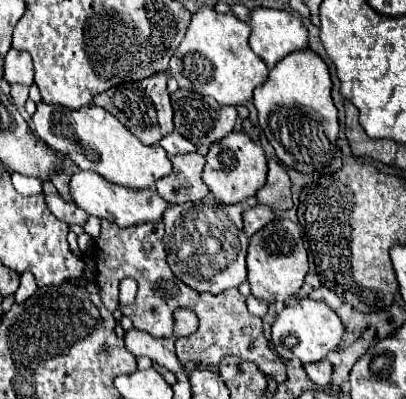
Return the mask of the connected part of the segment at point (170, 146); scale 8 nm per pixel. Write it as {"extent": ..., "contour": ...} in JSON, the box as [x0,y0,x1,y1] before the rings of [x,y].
{"extent":[161,132,197,158],"contour":[[[177,132],[165,136],[165,138],[161,140],[161,146],[165,148],[165,152],[167,152],[169,158],[173,158],[173,156],[177,156],[177,154],[189,154],[189,152],[197,150],[187,138],[181,138],[181,134],[177,134]]]}

